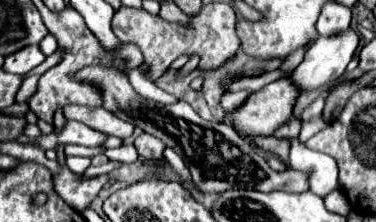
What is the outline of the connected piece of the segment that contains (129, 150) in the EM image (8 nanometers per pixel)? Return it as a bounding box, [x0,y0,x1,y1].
[105,142,139,162]

